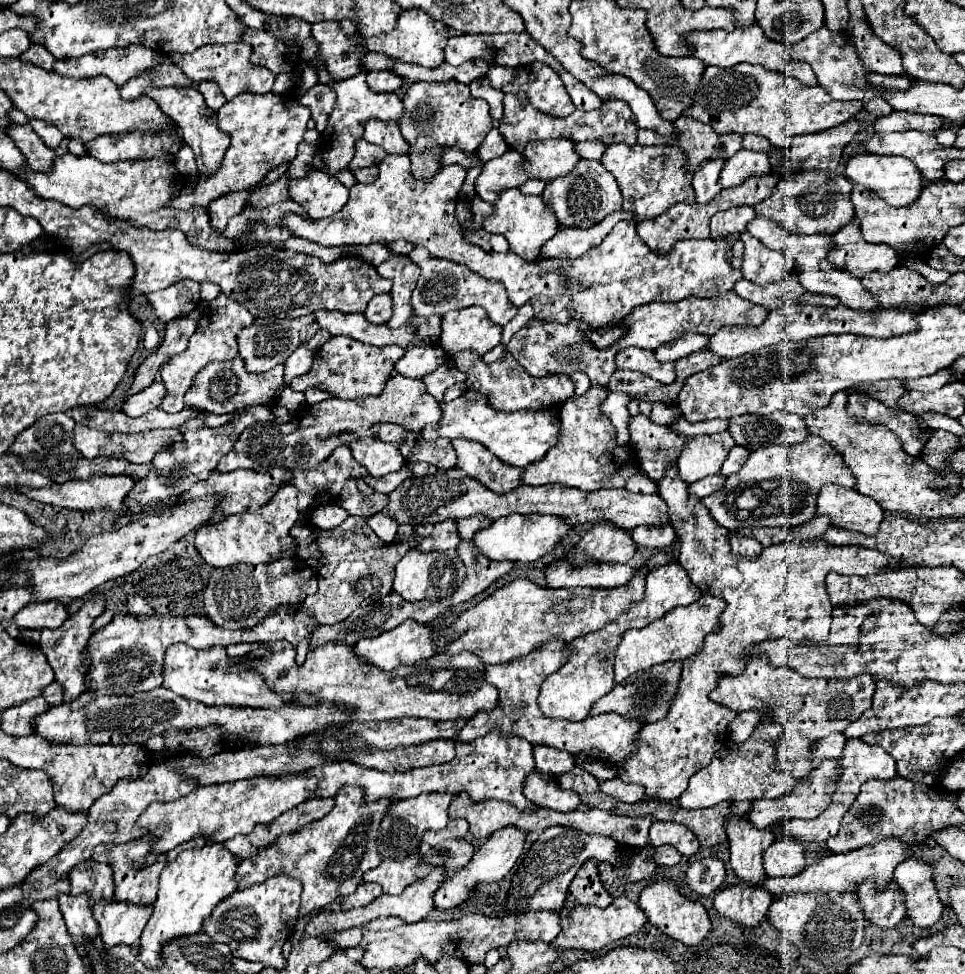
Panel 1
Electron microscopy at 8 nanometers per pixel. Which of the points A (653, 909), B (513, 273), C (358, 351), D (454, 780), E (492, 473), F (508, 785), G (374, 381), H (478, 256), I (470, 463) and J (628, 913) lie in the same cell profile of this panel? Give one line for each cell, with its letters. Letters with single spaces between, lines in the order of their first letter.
A
B H
C G
D F
E I
J

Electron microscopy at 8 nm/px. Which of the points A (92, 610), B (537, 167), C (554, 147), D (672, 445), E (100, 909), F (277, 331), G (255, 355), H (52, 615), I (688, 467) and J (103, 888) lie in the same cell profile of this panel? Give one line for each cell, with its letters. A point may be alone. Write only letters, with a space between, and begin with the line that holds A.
A
B C
D
E
F G
H
I
J

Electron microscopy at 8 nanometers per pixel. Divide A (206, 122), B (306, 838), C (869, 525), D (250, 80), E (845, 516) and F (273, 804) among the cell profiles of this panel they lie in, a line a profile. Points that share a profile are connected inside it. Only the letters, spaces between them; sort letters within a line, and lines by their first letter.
A
B
C E
D
F

